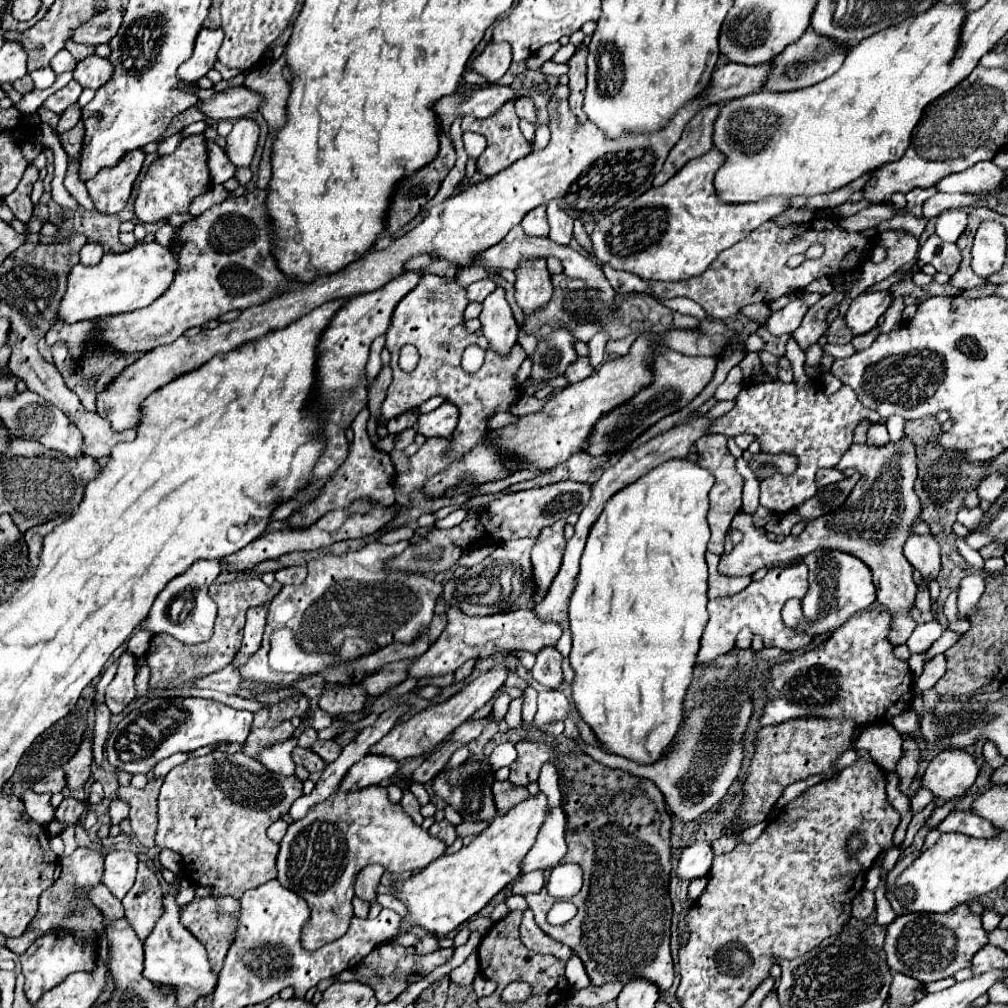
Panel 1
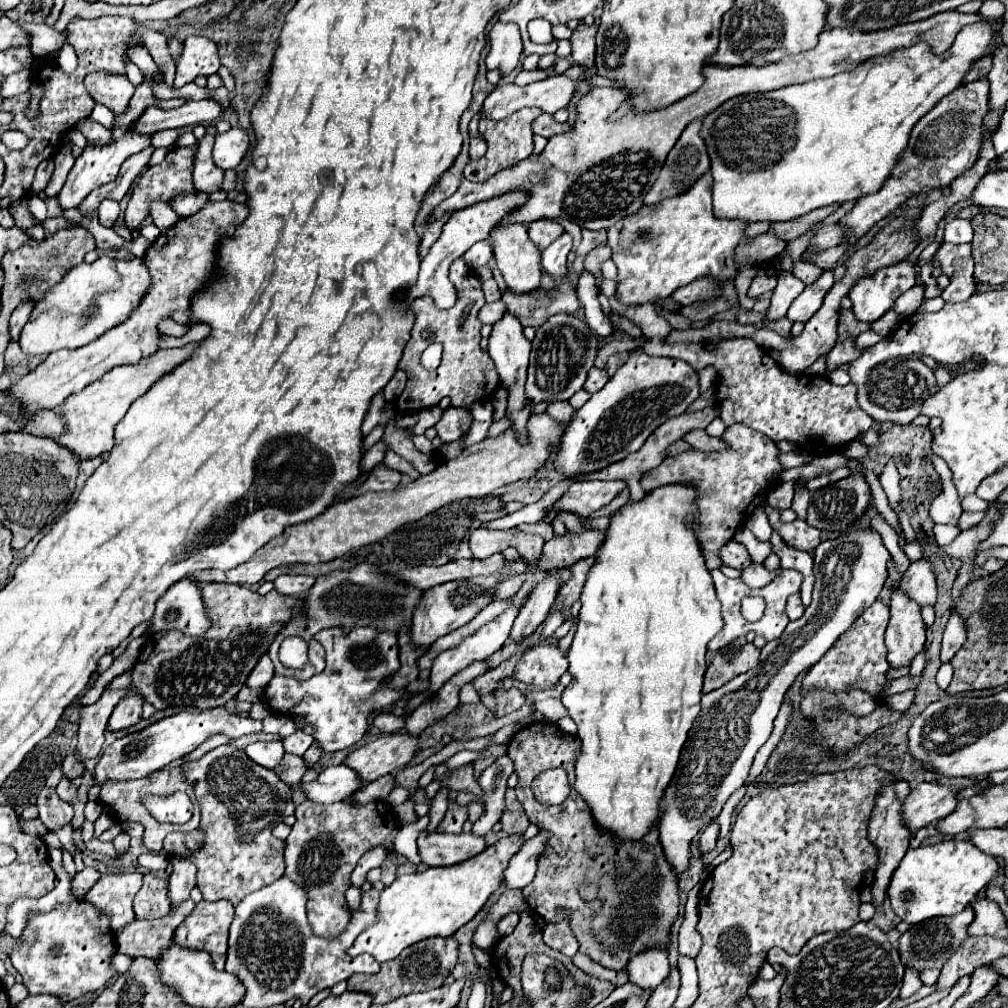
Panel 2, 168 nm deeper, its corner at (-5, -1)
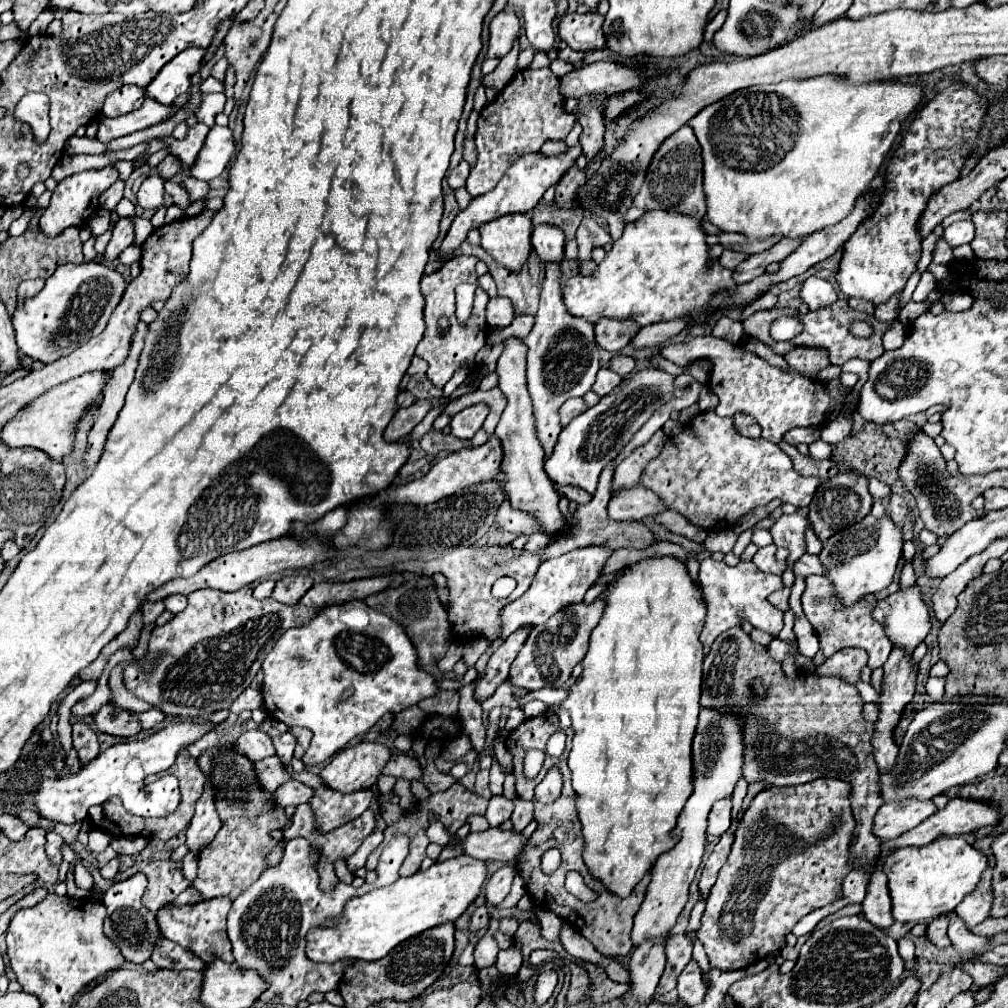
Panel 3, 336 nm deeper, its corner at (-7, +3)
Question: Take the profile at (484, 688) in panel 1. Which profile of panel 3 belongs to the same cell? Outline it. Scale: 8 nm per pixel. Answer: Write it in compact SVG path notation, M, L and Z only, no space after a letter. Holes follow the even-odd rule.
M360 741L352 747L338 751L332 761L322 769L320 777L328 787L342 793L368 789L378 781L390 757L392 751L386 745Z

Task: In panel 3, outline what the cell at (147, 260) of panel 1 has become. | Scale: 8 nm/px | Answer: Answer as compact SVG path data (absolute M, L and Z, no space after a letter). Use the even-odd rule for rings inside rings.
M88 261L82 265L58 267L58 271L54 271L54 275L46 281L44 289L36 297L26 299L24 307L16 309L12 315L18 349L42 363L50 363L72 353L90 337L102 333L114 305L122 301L126 285L128 279L104 263Z

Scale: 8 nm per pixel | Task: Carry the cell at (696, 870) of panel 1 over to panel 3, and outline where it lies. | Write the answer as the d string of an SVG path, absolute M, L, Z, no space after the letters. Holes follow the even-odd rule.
M722 799L714 803L710 815L708 815L708 833L710 835L722 835L730 827L730 799Z

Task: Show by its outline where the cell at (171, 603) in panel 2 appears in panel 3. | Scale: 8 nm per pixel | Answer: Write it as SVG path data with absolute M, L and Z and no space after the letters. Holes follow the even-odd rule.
M174 595L174 597L166 597L164 599L164 605L166 605L166 611L170 611L172 615L180 613L186 609L186 595Z

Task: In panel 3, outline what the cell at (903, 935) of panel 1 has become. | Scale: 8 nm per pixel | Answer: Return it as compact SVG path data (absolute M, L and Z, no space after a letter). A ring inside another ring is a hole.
M944 913L944 915L938 915L938 917L932 919L932 923L926 927L926 939L928 939L930 943L934 943L936 947L946 949L946 947L950 945L950 939L948 939L948 935L946 935L948 925L950 925L948 915L946 915L946 913Z

